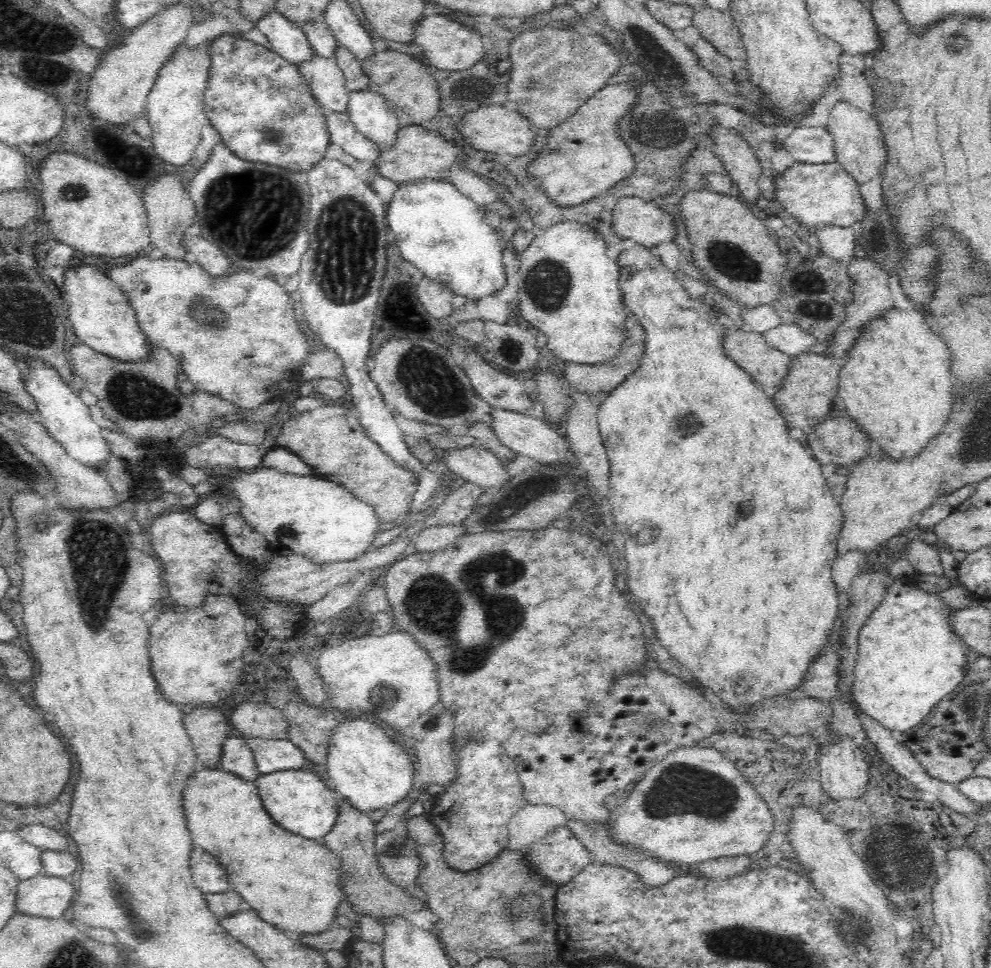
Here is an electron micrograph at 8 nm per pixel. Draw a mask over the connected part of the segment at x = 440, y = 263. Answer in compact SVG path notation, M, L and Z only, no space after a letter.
M420 178L420 180L398 183L392 200L385 206L387 226L395 234L396 246L405 261L422 270L428 278L448 285L455 294L467 299L486 297L502 290L506 284L506 273L500 246L501 233L484 219L484 210L471 197L464 196L450 181Z

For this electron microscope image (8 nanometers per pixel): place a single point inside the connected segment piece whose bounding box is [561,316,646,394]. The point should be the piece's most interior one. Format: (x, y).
(592, 379)

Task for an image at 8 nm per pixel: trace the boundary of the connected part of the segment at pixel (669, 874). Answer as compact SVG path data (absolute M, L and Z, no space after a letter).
M568 819L567 828L584 844L584 847L588 850L588 855L590 855L590 862L620 866L631 870L646 887L659 887L663 884L668 884L668 881L672 880L672 878L679 877L674 867L666 864L666 861L661 861L656 857L650 856L639 848L628 849L624 844L617 844L609 837L609 832L602 826L594 829L594 827L588 827L583 822Z

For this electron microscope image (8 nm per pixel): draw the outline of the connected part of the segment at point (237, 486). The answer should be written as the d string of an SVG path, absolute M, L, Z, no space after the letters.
M260 464L254 466L254 470L239 469L224 486L228 486L240 501L239 512L244 517L244 522L266 537L272 552L280 556L302 554L315 562L354 560L372 548L380 525L370 504L358 500L351 490L336 481L316 478L315 474L282 473L278 469Z

